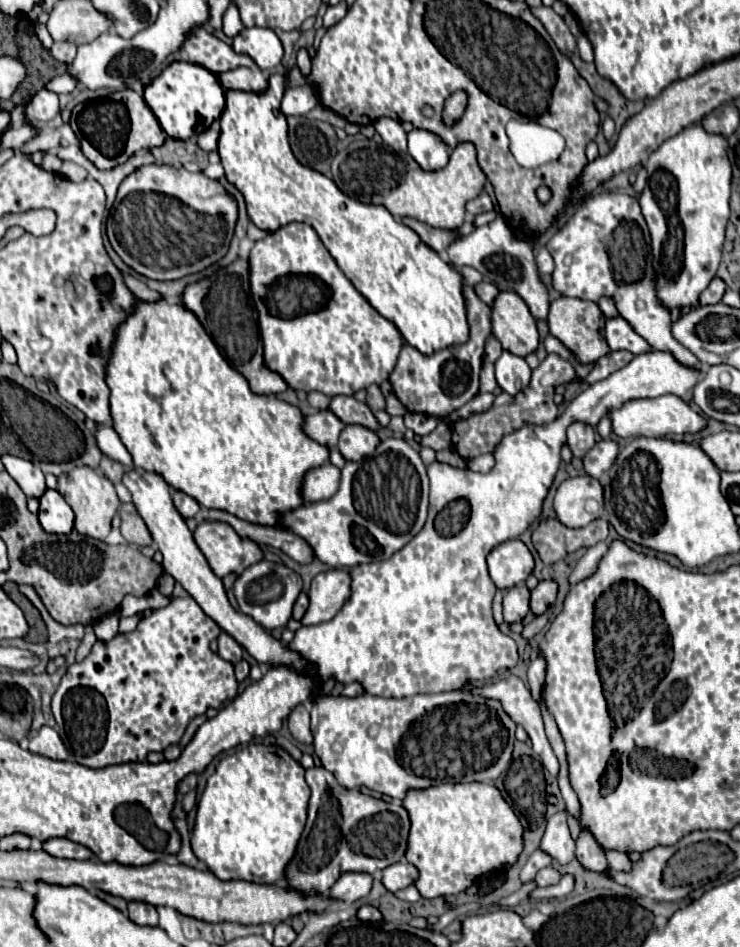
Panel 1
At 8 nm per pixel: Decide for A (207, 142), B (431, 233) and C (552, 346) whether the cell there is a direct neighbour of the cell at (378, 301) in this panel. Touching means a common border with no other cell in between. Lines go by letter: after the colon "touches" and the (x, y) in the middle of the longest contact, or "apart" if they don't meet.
A: touches (219, 134)
B: touches (421, 240)
C: apart

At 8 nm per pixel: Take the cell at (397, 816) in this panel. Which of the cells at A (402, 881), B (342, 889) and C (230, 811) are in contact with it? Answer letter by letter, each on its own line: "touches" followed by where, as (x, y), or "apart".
A: touches (392, 864)
B: touches (348, 871)
C: touches (309, 797)

